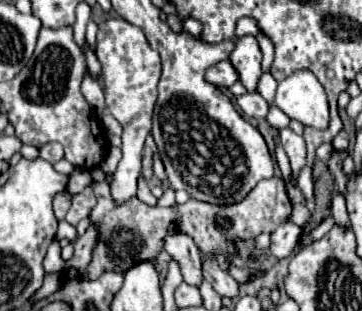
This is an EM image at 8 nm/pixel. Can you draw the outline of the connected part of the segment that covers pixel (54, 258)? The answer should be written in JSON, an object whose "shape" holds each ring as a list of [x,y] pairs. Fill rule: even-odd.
{"shape":[[[55,240],[47,250],[47,256],[43,260],[43,268],[47,274],[59,274],[63,266],[65,266],[65,260],[61,258],[61,248],[59,248],[59,242]]]}

